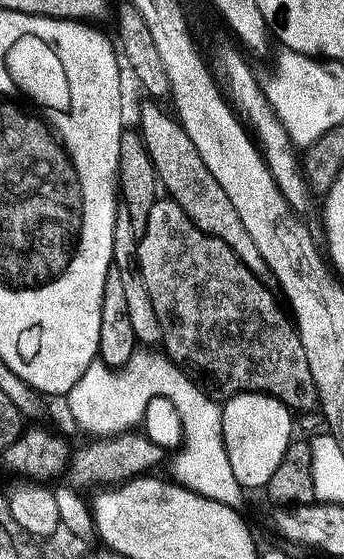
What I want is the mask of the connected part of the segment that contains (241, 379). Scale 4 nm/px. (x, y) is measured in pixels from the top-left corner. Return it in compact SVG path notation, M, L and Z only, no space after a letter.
M158 200L154 204L140 244L139 271L162 328L163 349L177 366L188 372L197 370L205 374L228 396L269 394L293 412L317 409L316 381L310 372L310 360L306 360L300 332L286 313L281 299L275 293L272 295L265 279L250 272L250 268L246 268L222 240L202 232L176 202Z

